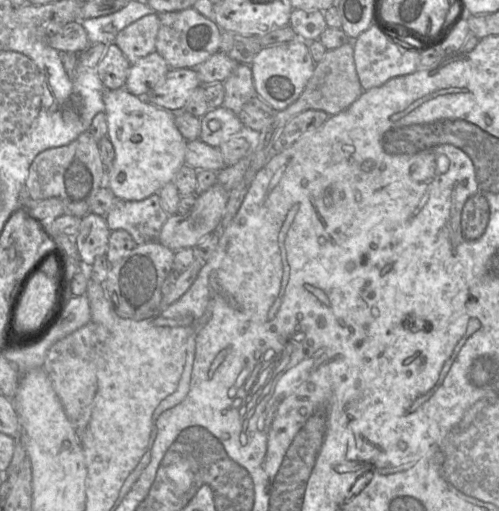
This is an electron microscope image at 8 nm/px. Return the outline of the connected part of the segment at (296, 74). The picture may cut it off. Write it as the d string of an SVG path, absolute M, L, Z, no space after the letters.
M304 40L263 47L250 65L256 94L276 112L284 110L299 98L314 73L315 65L308 42Z

